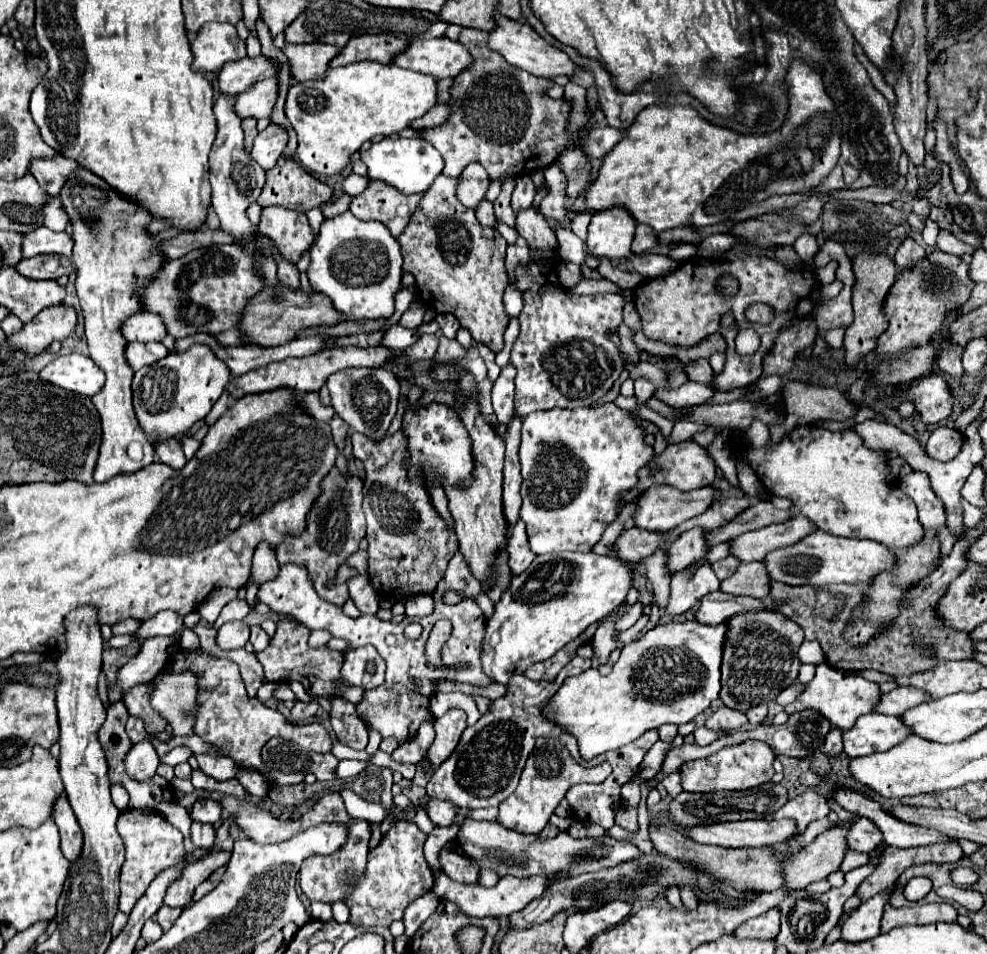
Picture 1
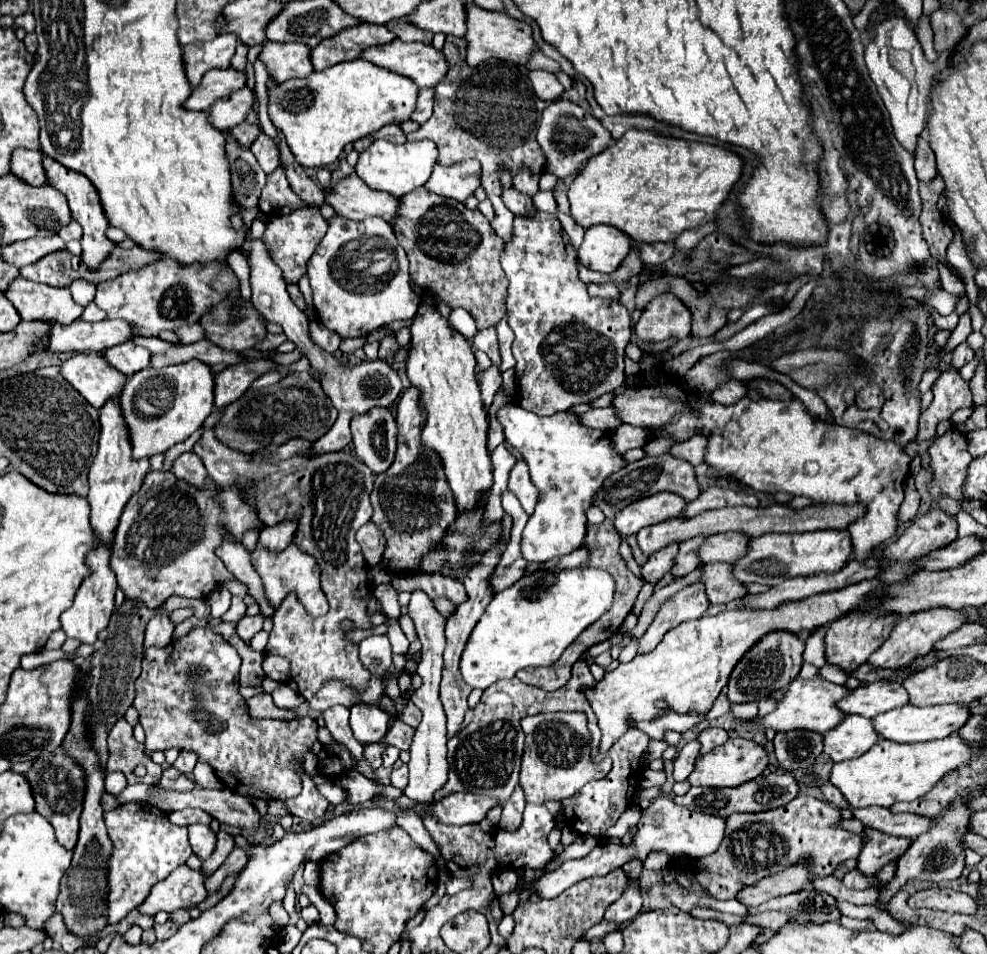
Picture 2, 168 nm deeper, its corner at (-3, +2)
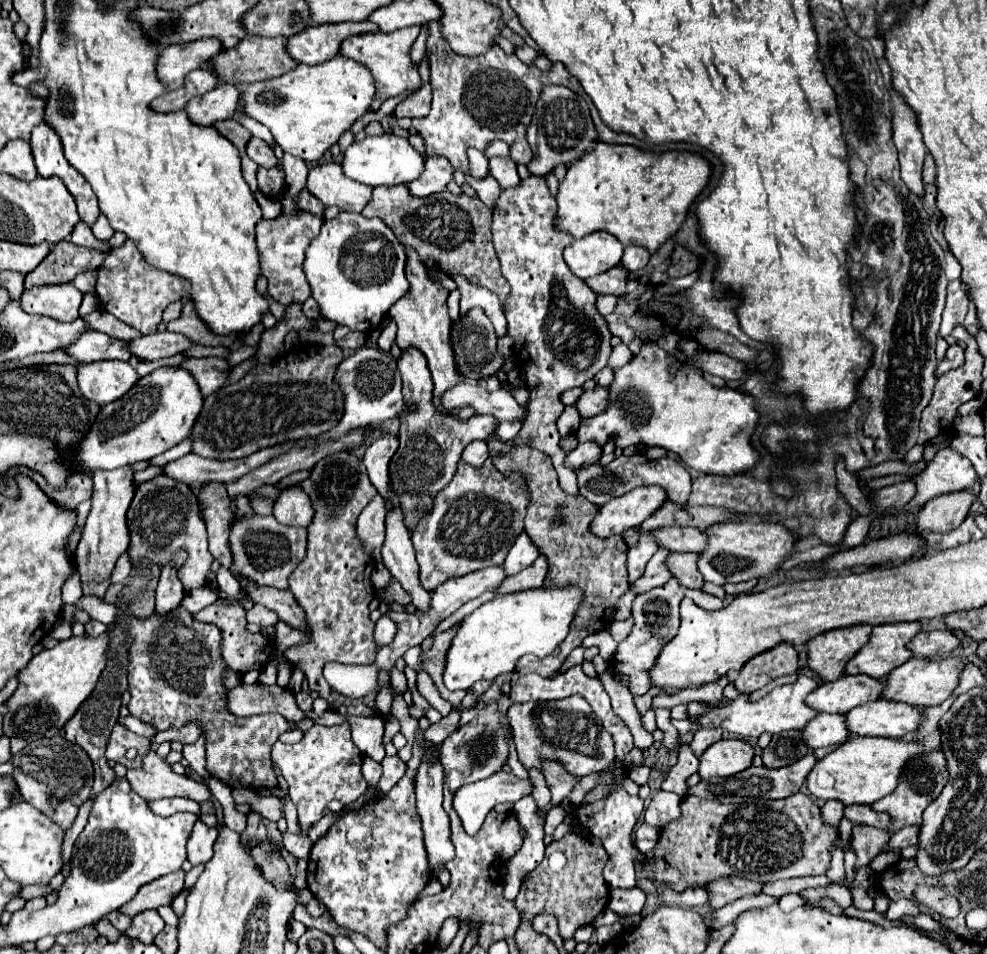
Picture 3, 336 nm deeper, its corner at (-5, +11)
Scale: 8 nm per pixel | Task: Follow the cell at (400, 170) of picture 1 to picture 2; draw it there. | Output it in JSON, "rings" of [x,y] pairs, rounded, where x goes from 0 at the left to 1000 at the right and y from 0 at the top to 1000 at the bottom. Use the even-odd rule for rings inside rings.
{"rings":[[[383,146],[383,148],[377,148],[377,152],[365,160],[365,167],[359,177],[361,177],[361,183],[375,198],[391,200],[399,206],[407,206],[407,204],[428,196],[434,190],[440,173],[442,173],[442,162],[444,162],[444,158],[438,148],[413,148],[409,152],[401,152],[401,150]]]}

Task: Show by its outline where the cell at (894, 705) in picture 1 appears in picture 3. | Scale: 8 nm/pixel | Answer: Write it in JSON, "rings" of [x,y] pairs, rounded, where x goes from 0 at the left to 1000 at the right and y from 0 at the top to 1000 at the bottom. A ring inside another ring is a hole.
{"rings":[[[853,709],[851,713],[831,717],[819,732],[817,738],[829,746],[839,748],[855,748],[871,738],[879,738],[883,734],[892,734],[892,721],[896,721],[896,713],[883,713],[881,709]]]}

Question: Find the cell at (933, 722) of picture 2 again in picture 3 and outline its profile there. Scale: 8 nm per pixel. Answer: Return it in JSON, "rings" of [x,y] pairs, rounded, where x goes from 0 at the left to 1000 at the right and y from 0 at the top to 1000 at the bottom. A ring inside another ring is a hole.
{"rings":[[[888,734],[863,742],[863,746],[857,748],[857,759],[859,765],[869,771],[914,774],[920,767],[928,767],[932,746],[936,746],[936,742],[924,742],[922,738],[906,734]]]}

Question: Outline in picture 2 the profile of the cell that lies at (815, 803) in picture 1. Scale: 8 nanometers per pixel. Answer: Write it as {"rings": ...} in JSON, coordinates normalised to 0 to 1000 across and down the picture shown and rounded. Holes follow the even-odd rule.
{"rings":[[[809,833],[798,844],[772,850],[772,852],[742,852],[736,856],[736,873],[732,879],[732,886],[725,894],[711,898],[711,900],[697,900],[697,898],[681,898],[679,909],[681,911],[697,911],[705,917],[705,923],[725,942],[746,942],[746,936],[754,928],[762,928],[764,923],[770,923],[772,919],[790,915],[802,907],[806,907],[811,900],[819,905],[819,923],[825,923],[829,919],[839,919],[845,915],[845,911],[855,905],[857,900],[869,898],[873,892],[873,879],[861,871],[855,871],[851,867],[851,850],[827,835]]]}

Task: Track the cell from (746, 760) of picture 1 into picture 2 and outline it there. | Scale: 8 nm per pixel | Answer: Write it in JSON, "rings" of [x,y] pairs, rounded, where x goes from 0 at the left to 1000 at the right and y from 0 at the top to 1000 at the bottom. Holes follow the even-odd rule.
{"rings":[[[738,775],[734,781],[729,781],[727,785],[721,785],[719,789],[711,791],[705,798],[705,806],[703,810],[697,814],[697,819],[701,823],[709,823],[709,825],[744,825],[746,821],[756,821],[762,819],[764,814],[772,812],[772,808],[778,804],[778,791],[776,787],[766,781],[760,775]]]}

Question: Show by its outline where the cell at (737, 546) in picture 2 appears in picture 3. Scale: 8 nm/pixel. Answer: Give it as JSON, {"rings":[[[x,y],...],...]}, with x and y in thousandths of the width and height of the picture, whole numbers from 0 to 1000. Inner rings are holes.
{"rings":[[[679,551],[661,558],[671,574],[677,574],[681,579],[711,579],[717,564],[713,562],[713,556],[709,553],[691,553],[691,551]]]}

